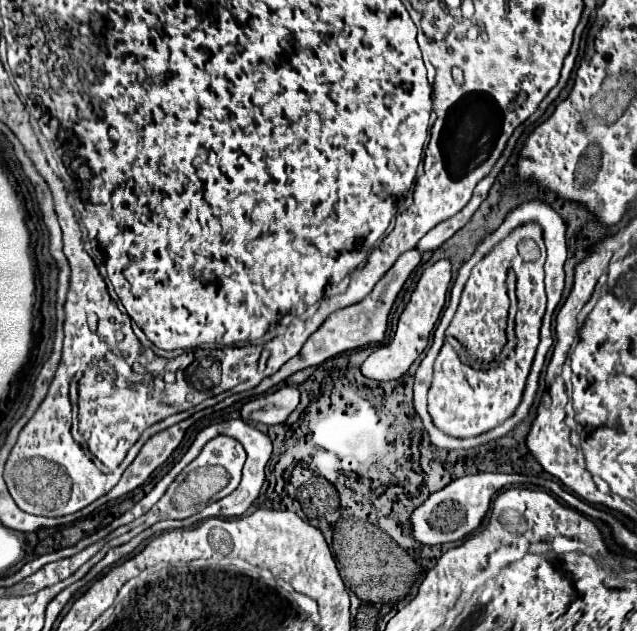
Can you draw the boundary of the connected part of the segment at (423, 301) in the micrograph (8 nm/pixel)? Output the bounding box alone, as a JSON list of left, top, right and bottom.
[361,260,451,382]

